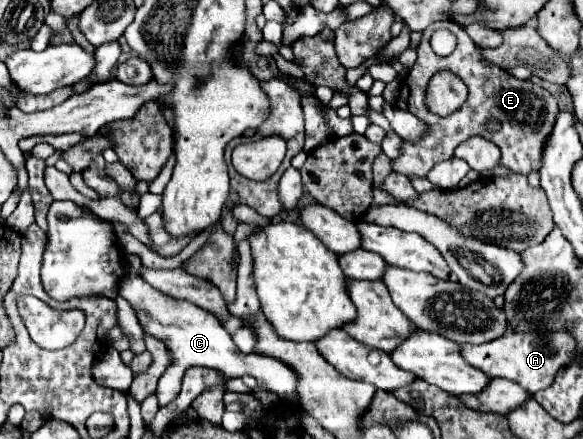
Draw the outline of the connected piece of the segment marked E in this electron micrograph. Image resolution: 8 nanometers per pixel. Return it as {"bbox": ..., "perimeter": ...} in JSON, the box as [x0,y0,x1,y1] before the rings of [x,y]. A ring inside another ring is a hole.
{"bbox":[392,20,556,178],"perimeter":[[[452,20],[434,22],[432,26],[426,28],[426,32],[422,34],[422,42],[418,46],[418,60],[412,66],[412,70],[408,72],[396,104],[398,104],[398,108],[418,116],[430,130],[417,144],[403,140],[400,156],[392,160],[392,170],[398,174],[404,174],[404,176],[410,176],[410,178],[426,176],[437,163],[453,157],[454,150],[462,140],[467,140],[474,135],[484,136],[486,140],[494,142],[502,150],[502,166],[506,166],[512,174],[526,176],[534,170],[540,170],[542,150],[544,150],[544,144],[548,142],[548,138],[552,134],[550,130],[554,130],[554,122],[556,122],[556,106],[552,106],[552,94],[548,90],[536,86],[532,80],[516,80],[510,74],[506,74],[502,68],[498,68],[496,64],[490,64],[482,56],[482,52],[470,42],[464,28]],[[438,28],[448,28],[458,38],[456,50],[446,58],[436,56],[430,48],[430,36]],[[442,70],[456,74],[468,88],[468,98],[466,98],[464,106],[448,117],[435,115],[426,106],[426,88],[428,88],[430,76],[434,76],[436,72],[442,72]],[[492,118],[500,122],[500,130],[486,128],[488,120],[492,120]]]}

